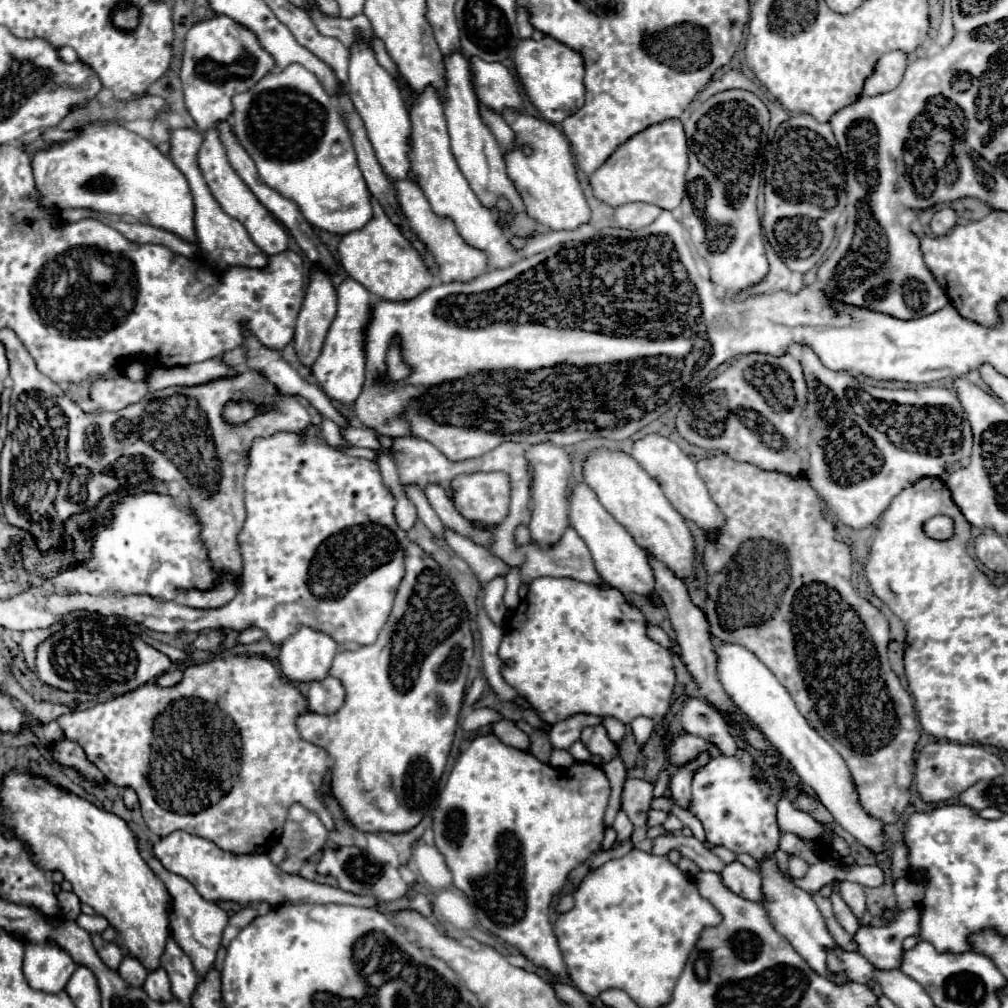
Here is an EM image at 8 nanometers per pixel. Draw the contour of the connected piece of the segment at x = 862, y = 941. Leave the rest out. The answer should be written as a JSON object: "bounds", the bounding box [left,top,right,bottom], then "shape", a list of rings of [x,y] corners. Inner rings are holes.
{"bounds":[855,907,919,971],"shape":[[[917,907],[901,909],[899,919],[887,927],[861,927],[855,935],[859,953],[881,971],[901,969],[903,939],[919,939],[919,915]]]}

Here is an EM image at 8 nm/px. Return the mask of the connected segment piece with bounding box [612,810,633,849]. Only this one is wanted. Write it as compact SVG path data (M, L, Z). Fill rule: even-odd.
M620 810L615 818L613 829L617 833L617 841L612 849L617 848L623 841L629 838L629 833L633 831L633 825L629 821L627 815L623 810Z

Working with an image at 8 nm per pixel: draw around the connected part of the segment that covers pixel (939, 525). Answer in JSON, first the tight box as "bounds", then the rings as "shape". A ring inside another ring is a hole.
{"bounds":[923,515,953,541],"shape":[[[939,515],[937,519],[929,519],[923,523],[923,533],[931,539],[945,541],[953,537],[953,519]]]}

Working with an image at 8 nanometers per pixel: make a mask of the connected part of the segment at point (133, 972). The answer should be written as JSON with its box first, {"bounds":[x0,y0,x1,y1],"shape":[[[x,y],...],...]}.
{"bounds":[119,955,147,987],"shape":[[[125,955],[121,967],[119,967],[119,975],[131,985],[131,987],[143,987],[145,977],[147,977],[147,969],[133,957]]]}

